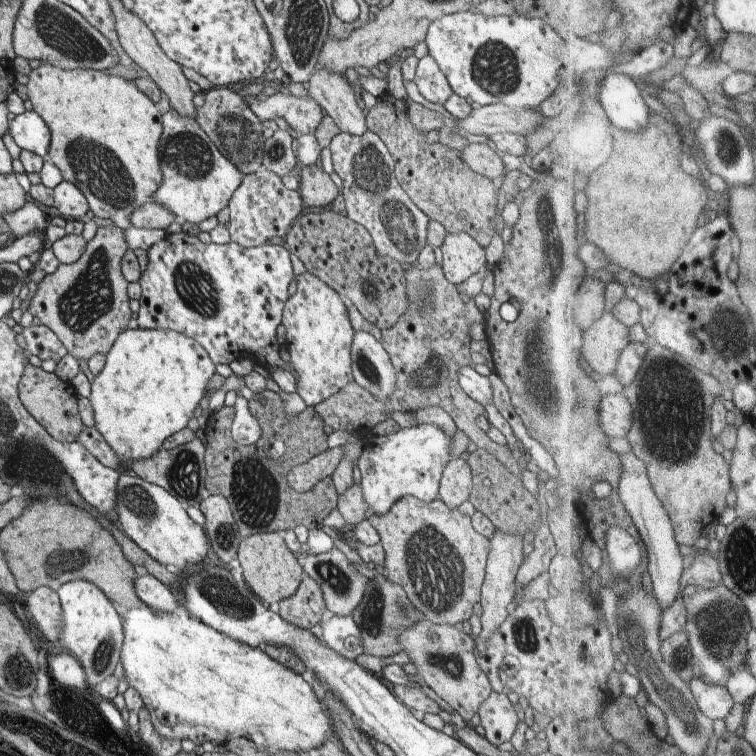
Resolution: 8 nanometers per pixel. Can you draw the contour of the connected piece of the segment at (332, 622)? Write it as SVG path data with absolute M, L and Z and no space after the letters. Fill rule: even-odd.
M328 615L320 622L317 630L320 640L341 656L355 660L363 654L361 633L352 615Z

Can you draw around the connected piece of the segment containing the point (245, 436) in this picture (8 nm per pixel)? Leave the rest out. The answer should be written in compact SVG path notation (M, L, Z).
M238 392L236 398L236 404L234 404L234 410L236 416L234 423L231 425L232 438L238 442L240 446L246 446L246 444L254 444L261 434L261 421L253 417L250 412L250 402L243 398L240 392Z

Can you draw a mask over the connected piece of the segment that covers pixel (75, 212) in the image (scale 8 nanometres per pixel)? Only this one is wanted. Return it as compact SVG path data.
M67 181L60 182L54 188L54 207L61 217L68 220L80 220L90 212L84 194Z

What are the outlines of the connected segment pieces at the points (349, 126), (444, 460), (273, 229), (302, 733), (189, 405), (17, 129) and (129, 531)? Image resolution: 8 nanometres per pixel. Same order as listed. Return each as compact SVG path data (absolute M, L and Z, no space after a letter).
M320 67L310 78L306 89L306 94L326 110L342 133L363 136L367 132L364 112L344 74Z
M418 424L416 427L400 429L396 434L388 434L388 436L369 434L364 439L363 452L358 461L362 473L361 492L369 514L384 516L398 500L407 495L414 496L424 503L430 503L438 498L439 483L444 468L452 460L449 450L453 441L454 438L445 436L439 427L432 424Z
M265 168L241 180L230 198L230 220L226 226L234 243L242 247L256 247L271 238L284 238L294 221L306 212L298 191L288 190L280 177Z
M134 600L134 608L126 608L126 610L120 610L120 608L114 609L118 612L121 619L123 629L123 646L121 647L121 654L119 656L120 661L124 665L124 679L128 682L128 687L132 688L143 701L143 705L148 710L151 717L151 724L153 730L156 730L157 734L160 734L163 738L182 741L183 739L190 739L198 749L205 742L211 742L215 745L224 745L232 738L247 738L254 742L259 749L269 749L271 752L297 752L297 751L310 751L320 747L330 737L336 735L334 732L334 724L331 720L331 707L330 712L324 714L321 703L313 692L311 683L306 676L298 675L290 668L279 664L276 660L270 659L270 656L266 655L266 652L260 650L259 647L251 648L242 642L238 643L238 640L229 638L220 632L217 632L214 628L204 625L200 620L195 617L191 617L189 614L183 611L177 611L172 613L154 611L154 608L148 607L146 603L138 600Z
M163 329L124 330L105 355L104 367L92 382L88 399L94 412L94 427L117 455L120 464L149 460L170 436L187 428L194 409L207 395L206 384L215 373L216 365L206 350L188 336Z
M24 112L9 123L7 133L22 150L31 151L40 157L48 153L50 132L44 120L36 112Z
M122 474L116 484L115 512L124 535L164 567L182 574L207 560L209 541L205 531L191 520L182 502L159 485Z

